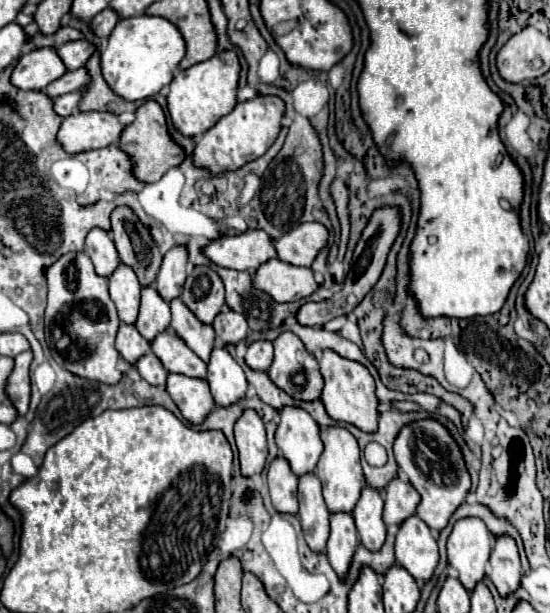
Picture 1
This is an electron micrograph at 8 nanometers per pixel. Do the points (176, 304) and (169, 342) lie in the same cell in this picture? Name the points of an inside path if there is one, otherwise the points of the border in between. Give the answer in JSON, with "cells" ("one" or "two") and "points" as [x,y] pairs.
{"cells":"two","points":[[170,328],[206,364]]}

